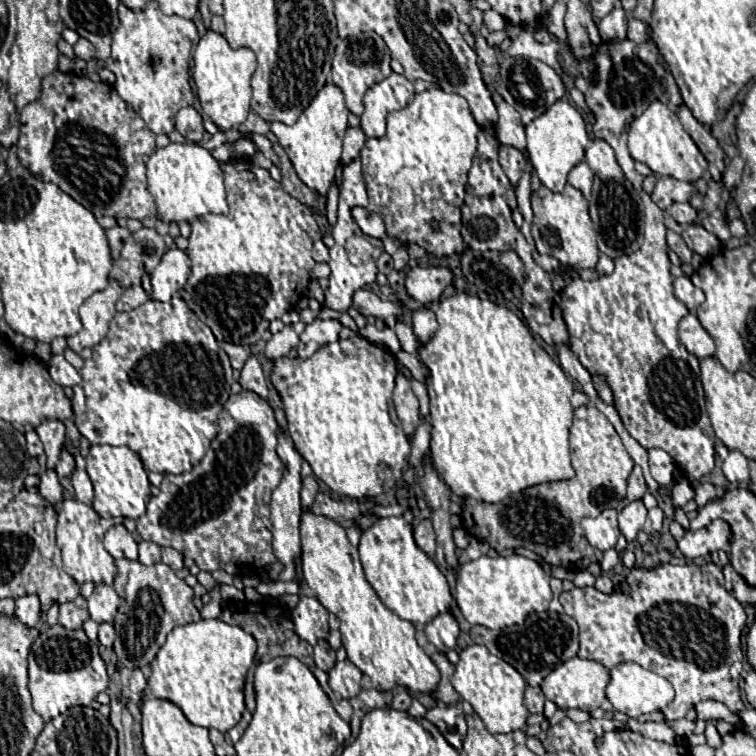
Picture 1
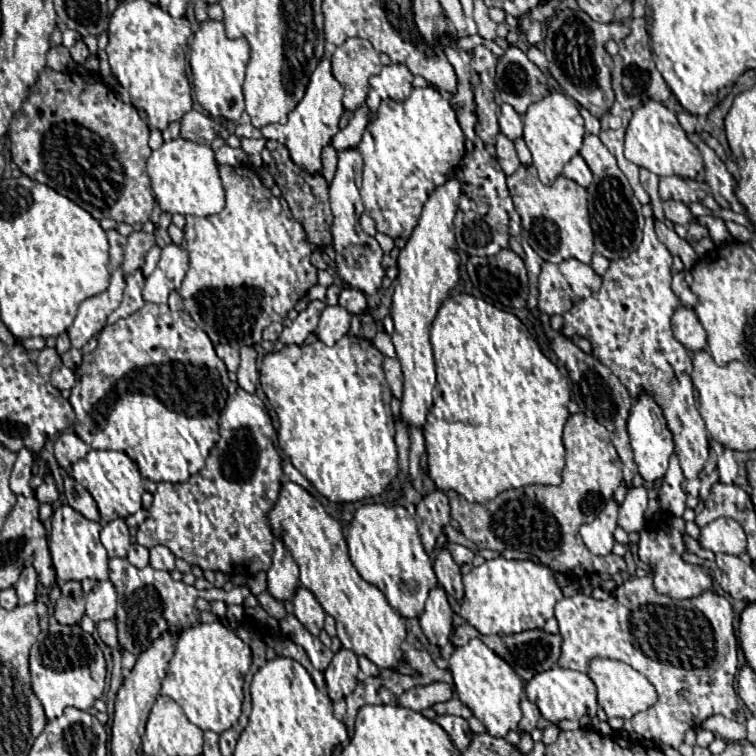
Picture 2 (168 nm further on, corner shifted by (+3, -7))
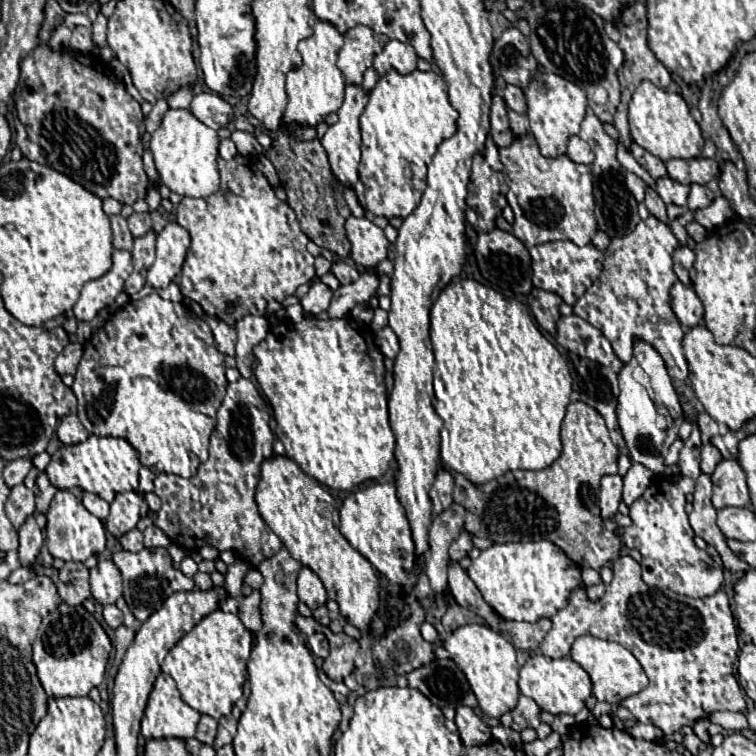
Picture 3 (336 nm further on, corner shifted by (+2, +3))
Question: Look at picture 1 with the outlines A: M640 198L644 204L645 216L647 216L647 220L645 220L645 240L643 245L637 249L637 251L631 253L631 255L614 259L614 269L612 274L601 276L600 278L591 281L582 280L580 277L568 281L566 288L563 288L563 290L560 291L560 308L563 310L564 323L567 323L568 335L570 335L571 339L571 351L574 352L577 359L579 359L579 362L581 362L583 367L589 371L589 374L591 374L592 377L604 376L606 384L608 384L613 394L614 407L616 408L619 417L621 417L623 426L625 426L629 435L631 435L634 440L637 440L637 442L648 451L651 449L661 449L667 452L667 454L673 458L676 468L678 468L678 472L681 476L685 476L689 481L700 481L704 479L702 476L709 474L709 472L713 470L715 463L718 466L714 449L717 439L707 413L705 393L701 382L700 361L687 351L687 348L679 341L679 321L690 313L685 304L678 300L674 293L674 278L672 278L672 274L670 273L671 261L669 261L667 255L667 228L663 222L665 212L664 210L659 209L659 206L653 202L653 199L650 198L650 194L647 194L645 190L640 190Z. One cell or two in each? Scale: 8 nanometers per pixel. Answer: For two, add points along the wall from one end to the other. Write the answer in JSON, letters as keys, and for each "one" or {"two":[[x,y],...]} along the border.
{"A":"one"}

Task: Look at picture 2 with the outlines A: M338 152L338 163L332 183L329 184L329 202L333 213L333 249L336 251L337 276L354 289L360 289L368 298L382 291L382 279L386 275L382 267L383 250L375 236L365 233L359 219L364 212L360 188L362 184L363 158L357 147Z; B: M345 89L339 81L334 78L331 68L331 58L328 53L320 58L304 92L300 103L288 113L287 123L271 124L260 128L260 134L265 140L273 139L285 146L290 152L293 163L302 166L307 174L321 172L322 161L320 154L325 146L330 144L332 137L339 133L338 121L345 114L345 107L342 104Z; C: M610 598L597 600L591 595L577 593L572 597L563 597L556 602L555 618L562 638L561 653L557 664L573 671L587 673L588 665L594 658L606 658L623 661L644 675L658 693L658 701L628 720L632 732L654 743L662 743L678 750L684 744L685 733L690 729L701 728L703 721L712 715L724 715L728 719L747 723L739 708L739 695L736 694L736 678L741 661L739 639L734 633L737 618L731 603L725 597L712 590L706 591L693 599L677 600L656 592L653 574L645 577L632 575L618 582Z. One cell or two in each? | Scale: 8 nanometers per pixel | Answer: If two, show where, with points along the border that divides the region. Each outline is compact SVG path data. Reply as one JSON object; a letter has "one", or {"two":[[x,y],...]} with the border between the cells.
{"A":"one","B":"one","C":"one"}

